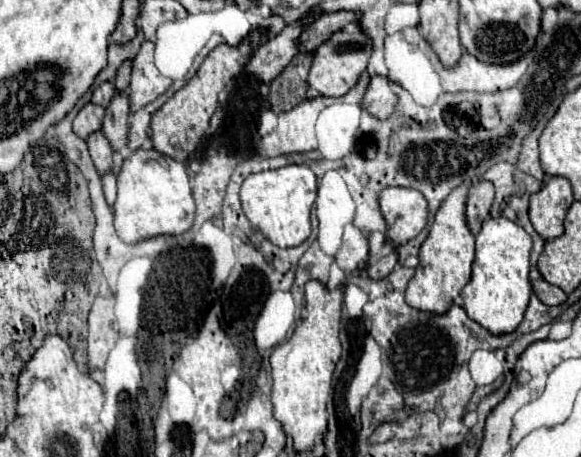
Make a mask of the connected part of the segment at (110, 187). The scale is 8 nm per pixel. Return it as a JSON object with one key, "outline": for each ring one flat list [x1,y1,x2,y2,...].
{"outline":[[108,171,108,173,104,173,102,181,104,181,104,195,106,195,108,203,112,205,116,199,116,175,112,171]]}

